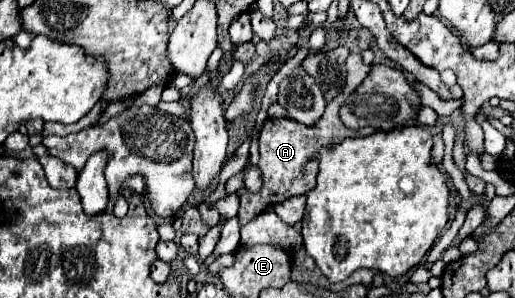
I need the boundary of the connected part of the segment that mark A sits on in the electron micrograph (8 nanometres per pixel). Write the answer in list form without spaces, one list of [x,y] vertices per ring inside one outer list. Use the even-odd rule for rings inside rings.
[[[350,55],[346,61],[346,87],[344,87],[344,91],[340,95],[336,95],[332,101],[328,101],[324,115],[312,127],[300,125],[298,121],[288,119],[288,117],[266,119],[262,133],[260,133],[260,163],[258,163],[264,183],[262,183],[260,193],[250,193],[248,189],[238,189],[238,193],[240,193],[240,209],[238,209],[240,225],[246,225],[248,221],[252,221],[266,205],[282,203],[294,195],[304,195],[308,189],[312,189],[312,185],[316,185],[318,161],[312,161],[310,157],[322,145],[342,141],[344,137],[364,137],[364,135],[370,135],[374,131],[372,127],[364,127],[360,131],[348,129],[338,117],[338,107],[342,105],[342,101],[346,101],[351,95],[352,89],[356,89],[356,85],[360,85],[360,81],[366,77],[366,73],[368,73],[368,65],[364,65],[362,57]]]

